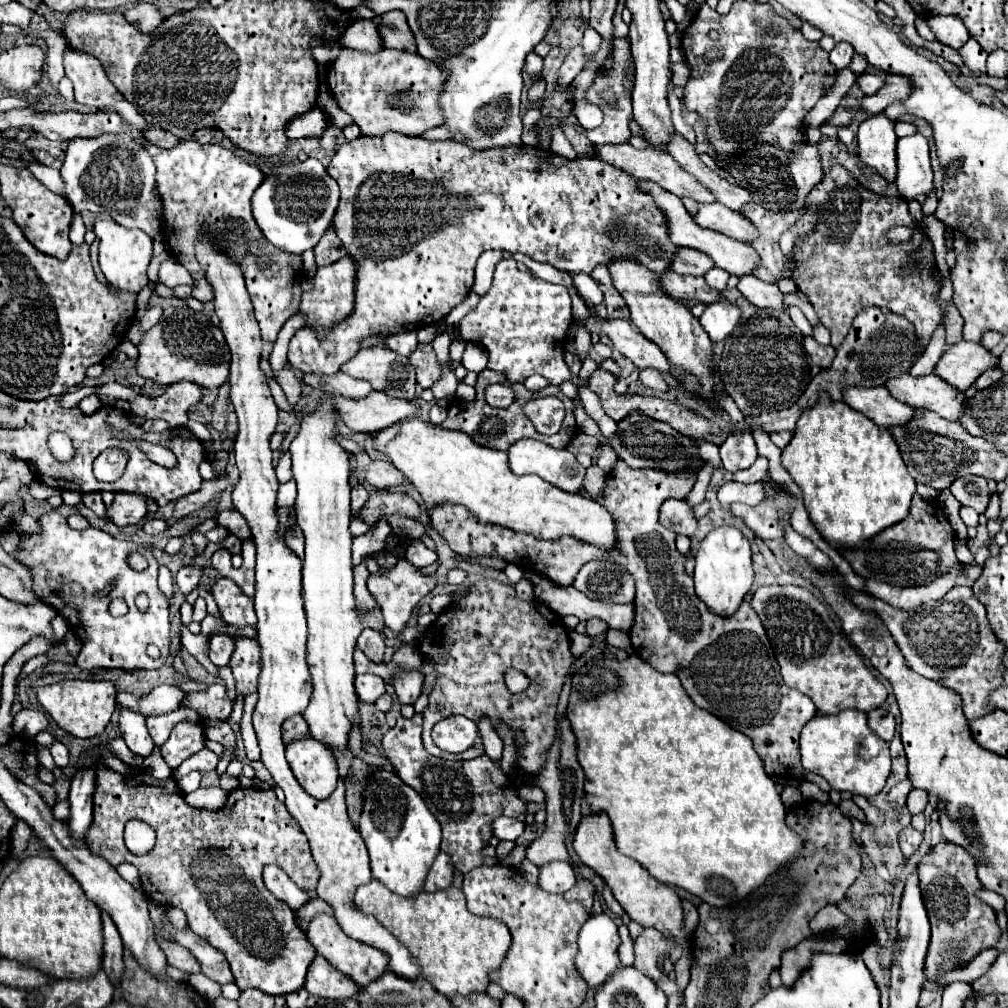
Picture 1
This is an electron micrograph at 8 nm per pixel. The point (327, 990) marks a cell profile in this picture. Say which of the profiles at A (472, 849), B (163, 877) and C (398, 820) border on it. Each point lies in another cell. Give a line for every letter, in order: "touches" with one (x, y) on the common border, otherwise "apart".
A: apart
B: touches (307, 970)
C: apart

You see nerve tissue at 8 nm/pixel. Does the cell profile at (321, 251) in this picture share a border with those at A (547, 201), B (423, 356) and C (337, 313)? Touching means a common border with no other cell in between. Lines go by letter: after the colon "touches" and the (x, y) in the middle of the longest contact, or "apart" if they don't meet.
A: touches (340, 240)
B: apart
C: touches (332, 263)

